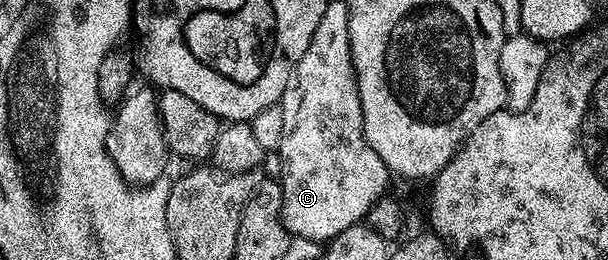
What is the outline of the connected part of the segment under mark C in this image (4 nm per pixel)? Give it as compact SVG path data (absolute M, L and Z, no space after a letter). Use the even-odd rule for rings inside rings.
M312 42L308 49L304 49L304 57L300 57L298 70L295 71L292 86L282 94L280 106L284 113L284 137L280 137L280 145L276 152L277 158L282 158L282 223L286 226L291 236L300 239L310 239L313 243L325 244L327 241L335 239L344 229L361 224L365 220L368 209L377 199L383 198L387 194L386 186L390 183L392 172L380 161L376 149L368 145L368 141L362 132L362 106L360 105L360 93L358 92L358 81L354 78L354 63L349 54L337 55L334 51L318 51L319 44Z

